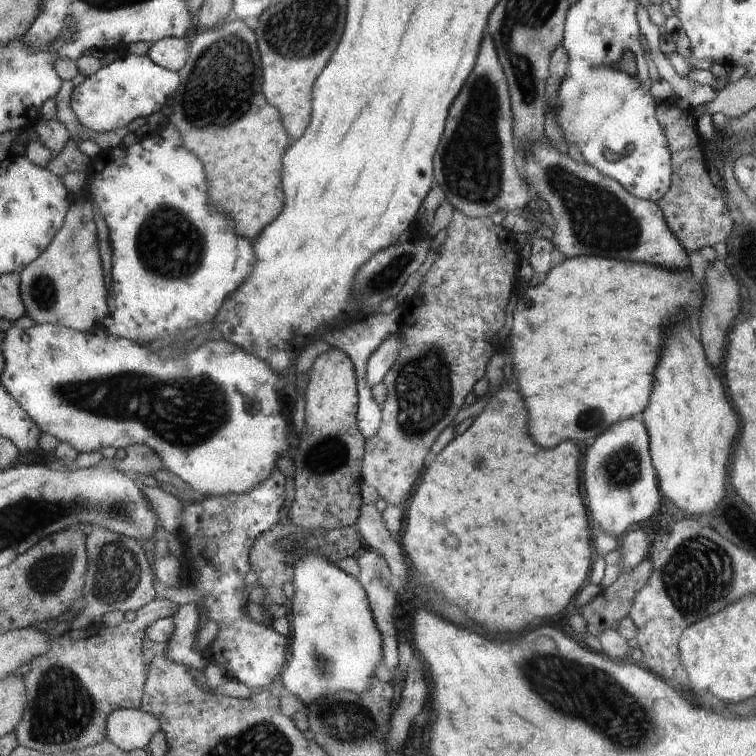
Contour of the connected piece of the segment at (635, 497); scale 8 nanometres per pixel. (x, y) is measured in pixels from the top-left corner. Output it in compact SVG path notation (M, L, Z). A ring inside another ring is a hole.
M625 418L622 422L615 422L614 426L607 428L601 436L595 440L595 444L587 450L587 458L585 458L585 490L587 490L587 498L589 498L589 506L591 506L591 516L593 520L599 524L601 530L605 530L607 534L613 534L620 540L623 534L629 531L629 528L637 522L647 520L649 516L653 516L659 508L659 492L658 480L655 480L651 462L649 462L649 454L647 452L647 431L644 420L637 418Z

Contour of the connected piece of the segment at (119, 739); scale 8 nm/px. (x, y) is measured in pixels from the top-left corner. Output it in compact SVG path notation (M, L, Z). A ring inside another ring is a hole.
M141 709L115 710L107 718L107 741L113 742L119 749L148 750L155 734L162 732L159 718Z

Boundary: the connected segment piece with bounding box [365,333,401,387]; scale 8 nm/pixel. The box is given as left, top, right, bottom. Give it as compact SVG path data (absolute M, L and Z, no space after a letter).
M394 333L371 356L367 364L367 378L365 378L371 387L375 387L385 379L387 372L393 368L393 364L399 358L399 350L401 350L401 336L399 333Z

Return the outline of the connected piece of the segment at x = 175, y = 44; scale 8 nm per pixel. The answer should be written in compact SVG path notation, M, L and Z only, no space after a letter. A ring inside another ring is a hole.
M168 37L151 45L147 55L155 64L159 64L167 70L179 72L187 64L189 48L187 40L180 37Z

